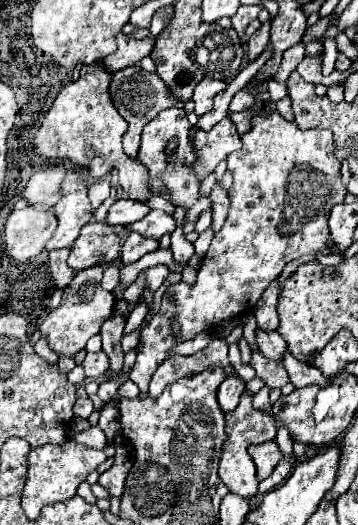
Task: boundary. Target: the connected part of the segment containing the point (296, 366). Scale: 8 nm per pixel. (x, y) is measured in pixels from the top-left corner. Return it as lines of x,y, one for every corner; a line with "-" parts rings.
288,350
282,354
282,364
284,364
284,368
288,370
290,382
292,382
296,388
310,386
310,384
326,386
326,384
330,382
330,378
324,378
324,376
320,374
320,370
316,370
314,366
308,366
306,362
296,360

